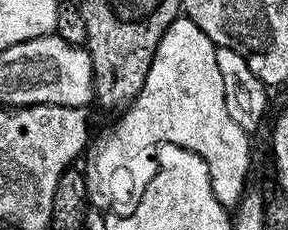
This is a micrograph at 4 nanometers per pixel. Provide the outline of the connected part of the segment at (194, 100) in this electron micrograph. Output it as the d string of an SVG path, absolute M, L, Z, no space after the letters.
M180 17L173 21L173 25L169 25L169 29L161 37L159 48L153 57L151 68L147 74L147 80L145 81L143 88L139 90L139 95L133 102L131 102L131 106L126 108L126 110L118 116L118 119L120 118L119 124L117 124L112 131L105 132L104 135L96 141L95 148L93 148L93 143L93 146L90 148L90 151L92 150L91 156L89 156L90 151L86 156L86 159L88 158L87 167L85 166L85 174L87 178L87 198L92 208L95 209L96 207L99 211L111 211L107 213L126 213L132 211L133 208L135 208L141 201L141 197L147 188L147 179L145 178L145 174L143 175L142 155L145 154L150 147L151 150L158 148L161 143L172 143L178 147L184 147L193 153L197 153L201 156L201 158L203 158L205 165L209 169L209 177L211 178L211 184L213 185L213 193L217 197L217 201L221 201L221 205L223 207L228 209L234 208L236 204L242 200L249 187L249 184L247 184L247 174L251 171L251 143L247 140L250 139L248 132L243 131L241 129L241 125L237 125L237 121L233 121L233 117L229 117L229 109L225 109L225 85L221 85L221 72L217 70L217 53L215 52L215 48L215 42L210 39L210 37L205 34L205 32L200 29L200 27L197 26L192 19Z

